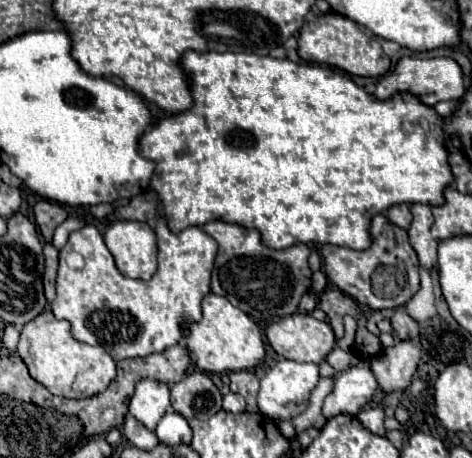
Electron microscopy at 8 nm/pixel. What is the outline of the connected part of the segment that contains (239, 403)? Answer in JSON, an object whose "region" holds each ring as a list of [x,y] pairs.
{"region":[[[230,392],[230,394],[224,396],[222,408],[228,410],[228,412],[244,412],[244,410],[246,410],[246,400],[244,400],[240,394]]]}

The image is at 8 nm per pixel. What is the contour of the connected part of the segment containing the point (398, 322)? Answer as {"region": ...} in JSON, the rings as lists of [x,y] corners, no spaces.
{"region":[[[398,308],[392,314],[390,322],[400,340],[414,340],[418,336],[418,322],[406,312],[406,308]]]}

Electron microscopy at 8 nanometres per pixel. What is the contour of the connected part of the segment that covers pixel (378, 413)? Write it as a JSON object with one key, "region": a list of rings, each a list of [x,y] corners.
{"region":[[[366,408],[362,410],[358,416],[356,416],[364,428],[368,428],[372,434],[378,434],[378,436],[384,436],[384,410],[382,408]]]}

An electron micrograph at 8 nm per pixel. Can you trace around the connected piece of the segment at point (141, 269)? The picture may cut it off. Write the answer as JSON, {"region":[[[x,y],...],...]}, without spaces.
{"region":[[[118,220],[106,230],[104,242],[124,276],[138,280],[150,280],[154,276],[156,234],[146,222]]]}

